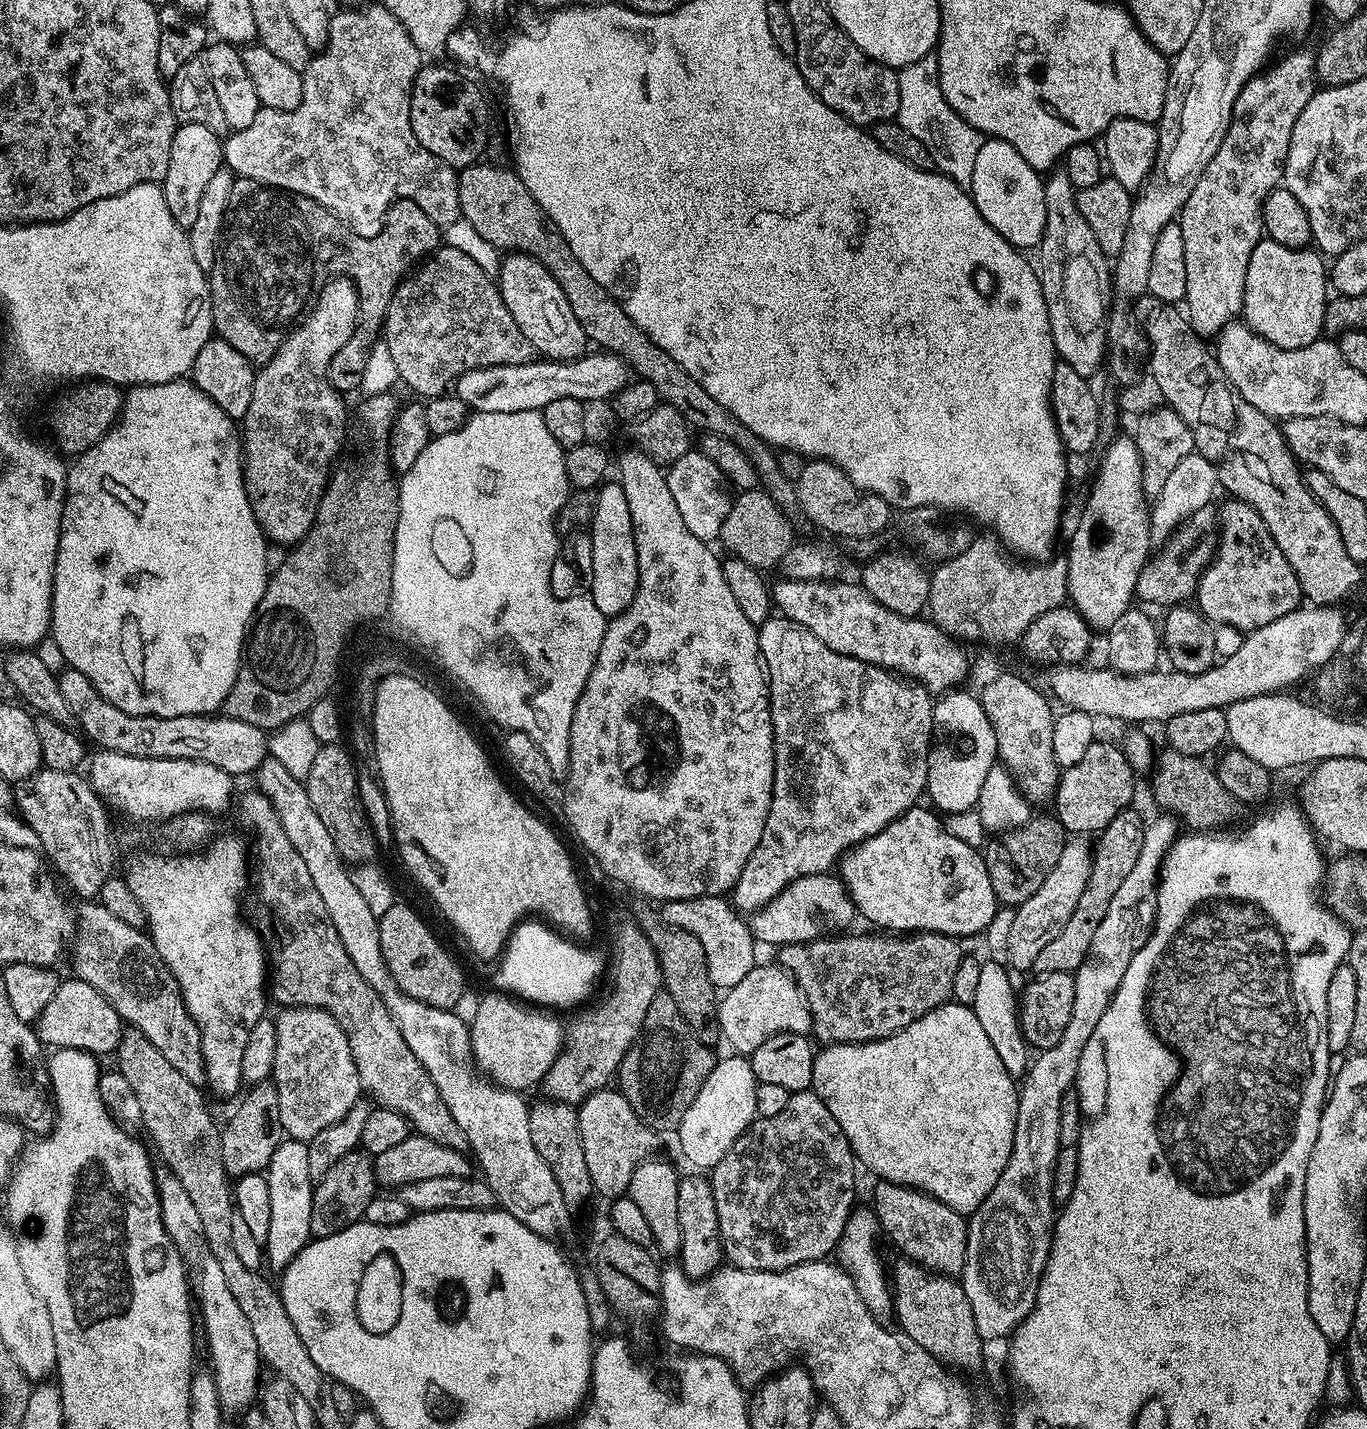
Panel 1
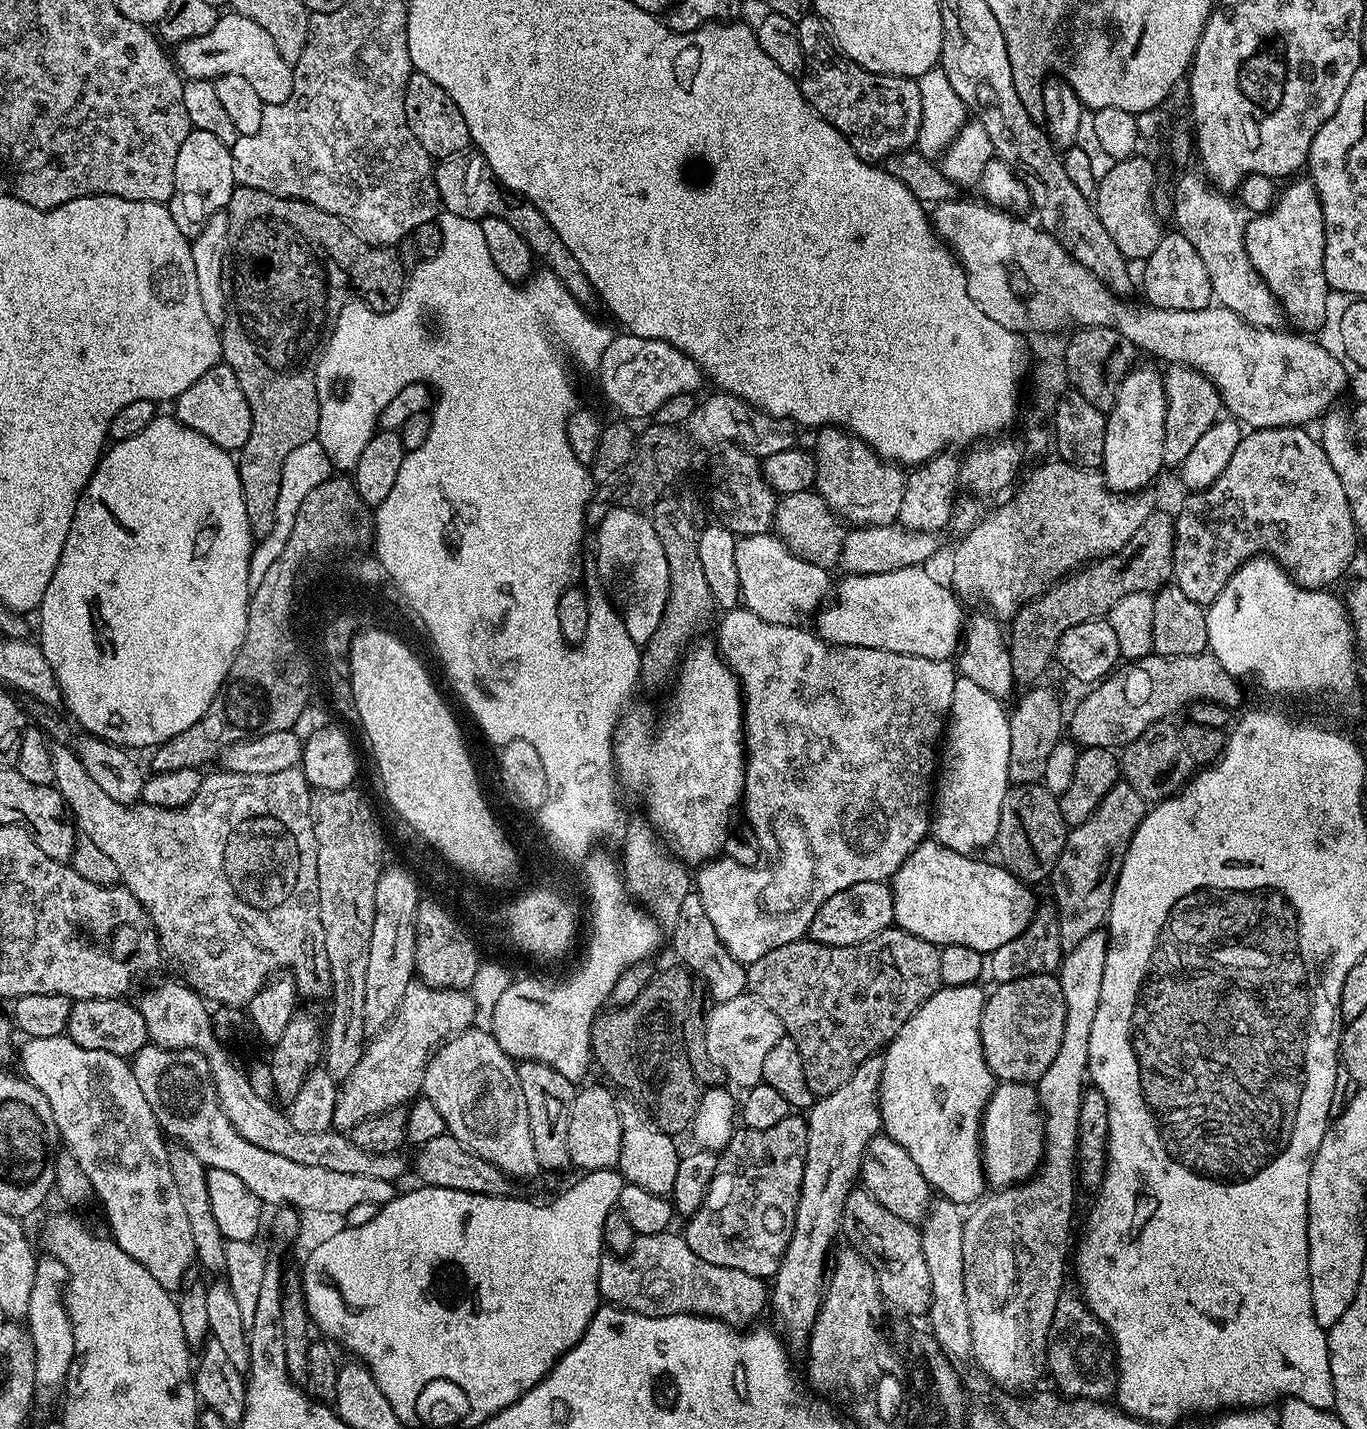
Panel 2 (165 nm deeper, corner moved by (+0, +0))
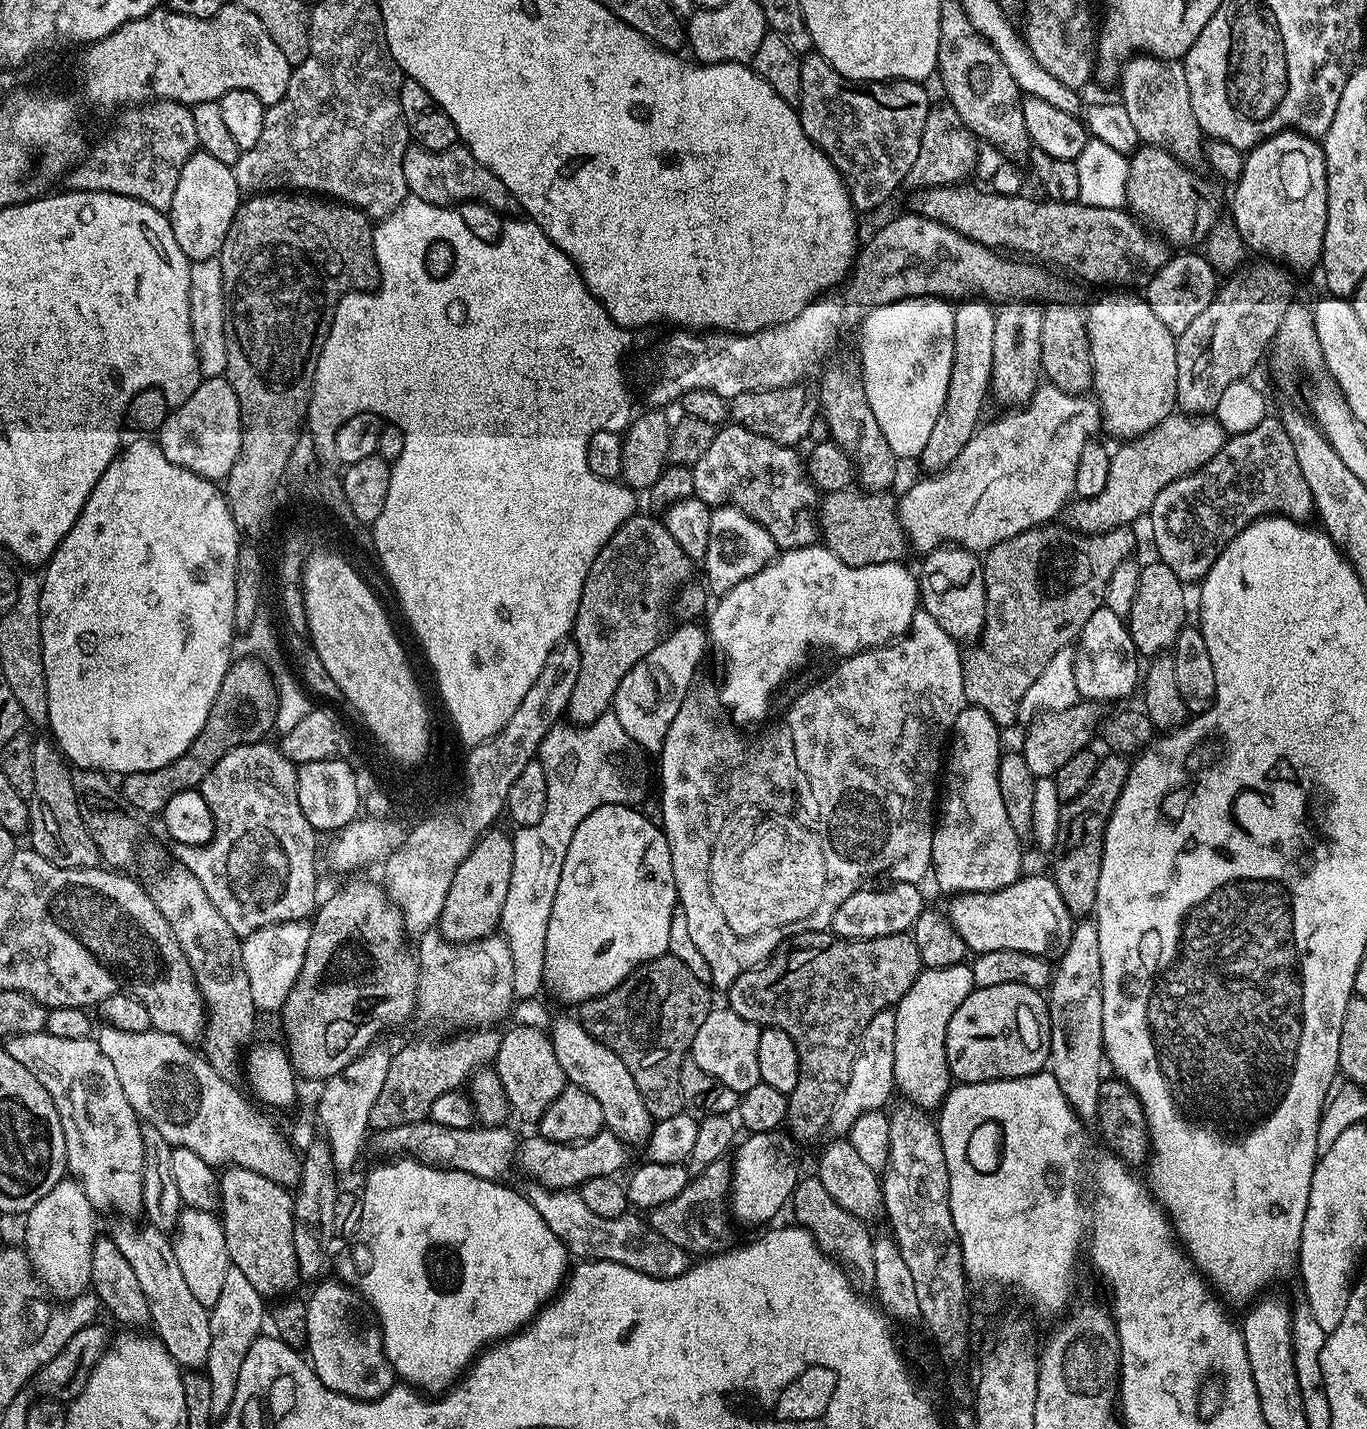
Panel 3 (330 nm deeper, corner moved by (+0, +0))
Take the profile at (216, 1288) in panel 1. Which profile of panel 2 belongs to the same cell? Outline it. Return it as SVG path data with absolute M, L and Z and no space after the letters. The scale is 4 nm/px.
M66 1034L54 1038L28 1038L23 1042L25 1044L21 1048L19 1045L18 1048L18 1060L20 1056L20 1064L24 1067L23 1075L31 1084L38 1086L38 1090L42 1090L42 1094L46 1094L46 1102L50 1102L50 1110L54 1110L54 1122L60 1131L63 1147L70 1154L74 1154L74 1158L78 1158L78 1166L82 1166L82 1174L86 1174L86 1178L90 1178L90 1186L95 1199L98 1204L100 1200L105 1214L108 1215L108 1224L112 1227L111 1239L115 1240L119 1248L126 1250L126 1254L130 1254L130 1258L134 1258L142 1266L146 1266L146 1270L150 1274L154 1274L154 1282L158 1282L158 1286L162 1286L167 1292L175 1293L185 1283L184 1275L187 1274L188 1267L193 1266L196 1259L194 1240L191 1238L190 1225L186 1220L181 1199L178 1198L177 1187L174 1186L174 1177L168 1161L170 1148L169 1145L164 1145L166 1136L161 1132L160 1124L154 1118L154 1110L150 1110L150 1102L146 1102L146 1094L142 1094L142 1086L138 1086L138 1078L134 1078L131 1063L118 1054L106 1054L106 1050L86 1050L86 1046L78 1046L78 1042L74 1042Z

